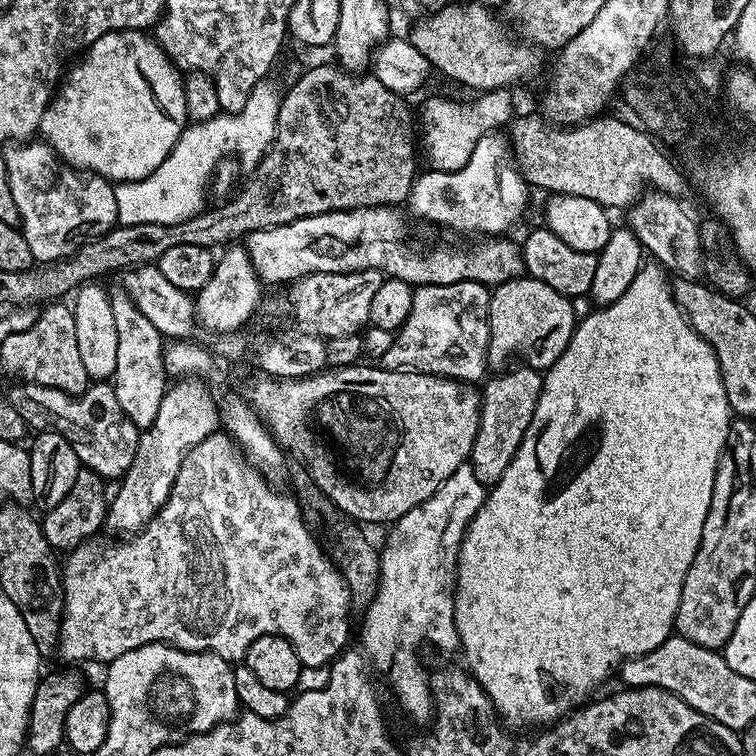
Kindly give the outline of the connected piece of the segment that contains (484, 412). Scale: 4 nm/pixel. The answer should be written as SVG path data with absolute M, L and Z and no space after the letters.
M519 367L493 375L496 377L492 381L489 379L483 385L485 388L482 388L480 425L478 434L474 438L470 463L476 477L486 486L498 483L502 474L506 474L506 466L510 466L510 462L516 456L518 446L534 418L538 398L542 394L543 375L537 369Z

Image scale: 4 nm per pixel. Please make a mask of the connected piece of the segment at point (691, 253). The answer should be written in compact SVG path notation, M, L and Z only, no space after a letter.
M652 190L645 193L639 200L627 211L626 220L629 228L635 233L638 242L645 250L645 253L655 263L663 266L669 273L682 277L685 280L700 280L704 276L704 248L700 241L700 228L696 218L680 204L682 203L677 197L671 196L659 190Z

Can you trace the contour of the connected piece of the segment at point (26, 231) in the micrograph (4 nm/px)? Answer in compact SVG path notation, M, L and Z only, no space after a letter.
M40 138L16 142L5 148L8 149L2 152L2 158L6 162L6 174L14 206L18 206L18 227L26 238L26 246L30 246L33 261L47 266L55 260L66 260L79 252L80 247L88 240L105 236L110 229L117 227L118 206L115 205L113 181L106 180L103 176L85 174L81 169L64 163L60 155Z

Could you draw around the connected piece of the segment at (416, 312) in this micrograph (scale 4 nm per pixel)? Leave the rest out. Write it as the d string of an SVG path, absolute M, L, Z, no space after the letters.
M420 286L413 291L410 314L404 319L393 338L393 344L386 354L378 358L381 368L389 372L407 370L425 372L431 376L444 376L447 380L477 382L485 379L488 367L488 297L489 289L484 286Z

